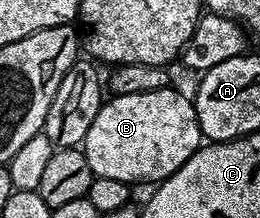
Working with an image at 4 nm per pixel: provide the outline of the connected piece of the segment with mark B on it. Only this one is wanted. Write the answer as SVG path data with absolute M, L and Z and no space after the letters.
M174 88L112 96L101 103L82 145L93 177L159 182L178 171L196 153L202 144L196 105Z

